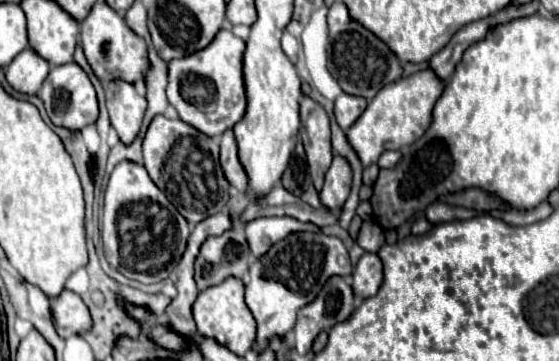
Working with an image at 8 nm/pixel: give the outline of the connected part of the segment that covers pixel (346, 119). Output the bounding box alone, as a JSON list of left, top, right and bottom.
[334,93,366,131]

